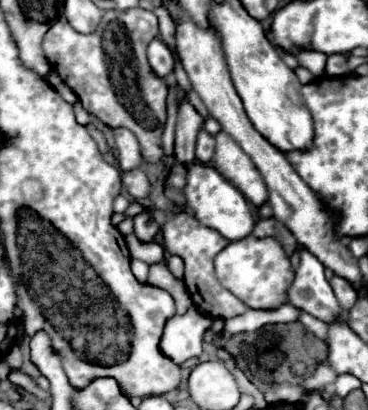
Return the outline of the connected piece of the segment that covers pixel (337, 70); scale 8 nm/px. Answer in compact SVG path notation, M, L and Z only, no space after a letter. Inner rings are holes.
M330 55L326 61L326 69L324 75L328 77L338 77L338 75L346 75L348 73L348 63L344 55Z

